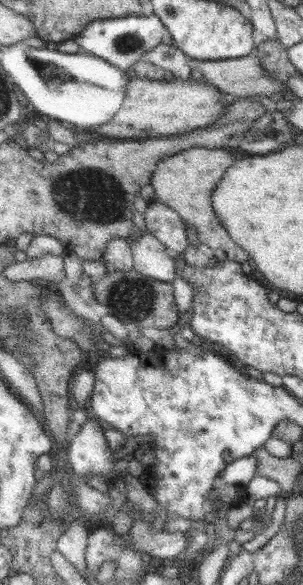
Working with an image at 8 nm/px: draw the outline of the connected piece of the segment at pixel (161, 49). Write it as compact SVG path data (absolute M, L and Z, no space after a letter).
M159 44L152 50L143 54L139 59L143 62L150 62L153 66L158 66L160 69L171 72L175 77L182 80L190 78L189 72L191 71L189 59L181 50L178 50L173 45Z

